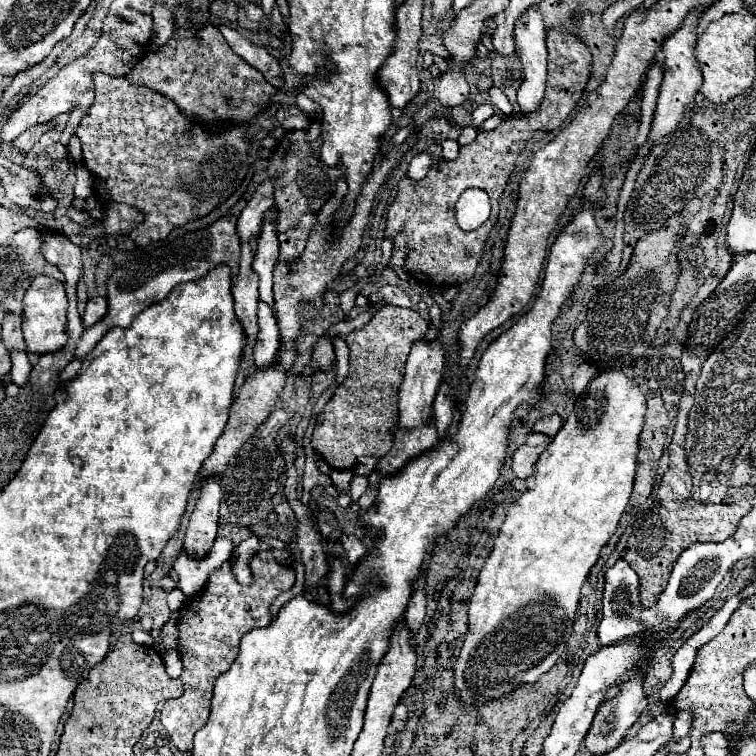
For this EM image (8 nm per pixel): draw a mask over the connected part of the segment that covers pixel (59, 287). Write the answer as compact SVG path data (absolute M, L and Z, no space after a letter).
M35 277L23 303L23 337L27 351L43 355L53 353L53 349L61 349L61 345L65 345L67 341L67 297L63 283L47 277Z

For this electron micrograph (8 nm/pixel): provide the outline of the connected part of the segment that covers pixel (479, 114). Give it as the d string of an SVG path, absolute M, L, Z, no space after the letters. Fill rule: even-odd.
M484 104L479 106L471 114L472 120L476 127L480 127L481 124L494 114L494 108L490 104Z

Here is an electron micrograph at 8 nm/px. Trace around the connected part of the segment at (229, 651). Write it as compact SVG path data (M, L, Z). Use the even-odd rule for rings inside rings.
M259 551L251 559L251 571L255 583L251 587L243 587L233 579L227 561L209 577L203 591L195 597L189 597L181 609L179 655L183 661L183 673L179 679L183 681L185 691L177 699L167 699L161 711L161 723L171 735L175 747L181 751L189 751L193 747L193 735L207 723L215 681L213 677L231 667L239 651L239 641L247 631L271 623L269 607L273 599L291 589L295 583L295 571L291 567L279 565L271 551Z

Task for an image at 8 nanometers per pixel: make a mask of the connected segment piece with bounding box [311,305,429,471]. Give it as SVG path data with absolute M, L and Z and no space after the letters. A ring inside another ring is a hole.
M385 305L371 317L371 329L369 323L359 331L353 331L347 335L349 345L349 375L345 377L343 385L339 385L329 399L329 403L323 409L323 423L315 427L311 435L311 447L321 455L321 459L331 469L353 469L359 457L383 457L391 449L391 427L395 425L395 413L397 413L397 393L401 387L401 381L405 377L405 361L409 355L411 345L421 339L429 329L429 321L423 319L417 311L397 307L397 305Z

